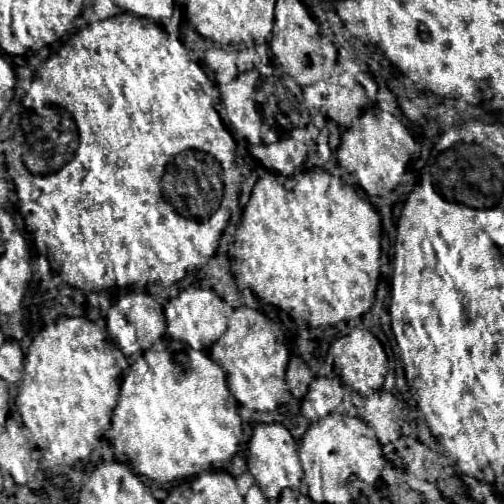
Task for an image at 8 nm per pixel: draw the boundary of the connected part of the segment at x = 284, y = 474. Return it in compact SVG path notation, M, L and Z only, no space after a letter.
M273 422L273 424L259 424L255 428L251 448L249 448L249 472L259 482L259 488L263 490L263 494L271 500L277 500L283 494L283 490L299 488L303 478L303 468L297 458L295 442L285 426Z

